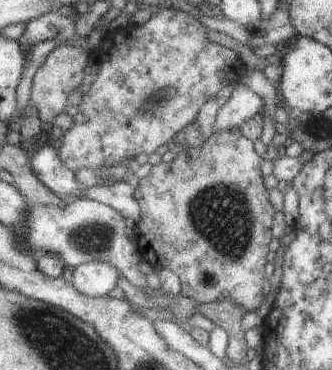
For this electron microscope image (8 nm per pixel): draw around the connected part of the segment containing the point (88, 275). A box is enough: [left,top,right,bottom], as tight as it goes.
[72,261,120,297]

